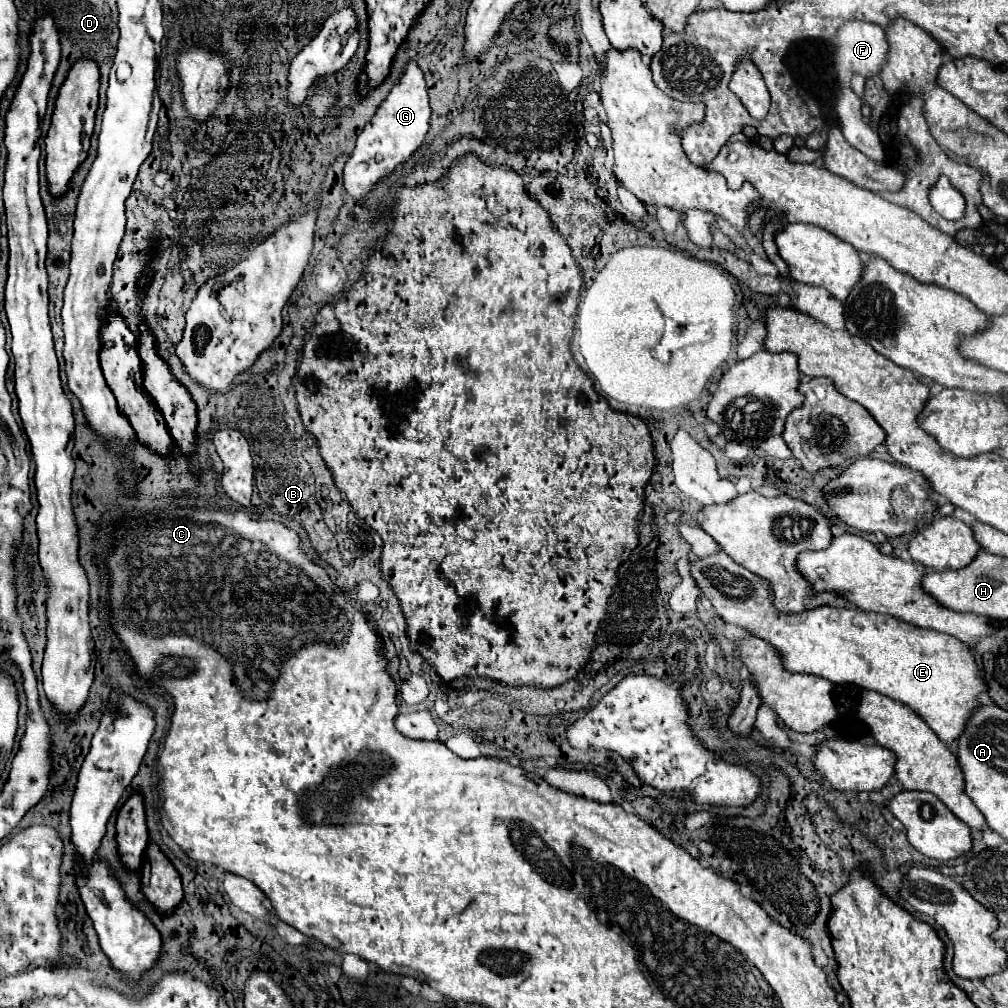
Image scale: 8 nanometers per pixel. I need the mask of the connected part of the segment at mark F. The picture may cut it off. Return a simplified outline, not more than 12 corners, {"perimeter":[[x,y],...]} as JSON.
{"perimeter":[[848,21],[836,33],[836,65],[878,75],[888,43],[876,23]]}

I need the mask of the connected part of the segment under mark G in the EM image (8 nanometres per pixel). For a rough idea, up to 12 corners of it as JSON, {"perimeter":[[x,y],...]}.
{"perimeter":[[410,61],[344,167],[364,199],[428,133],[424,73]]}

